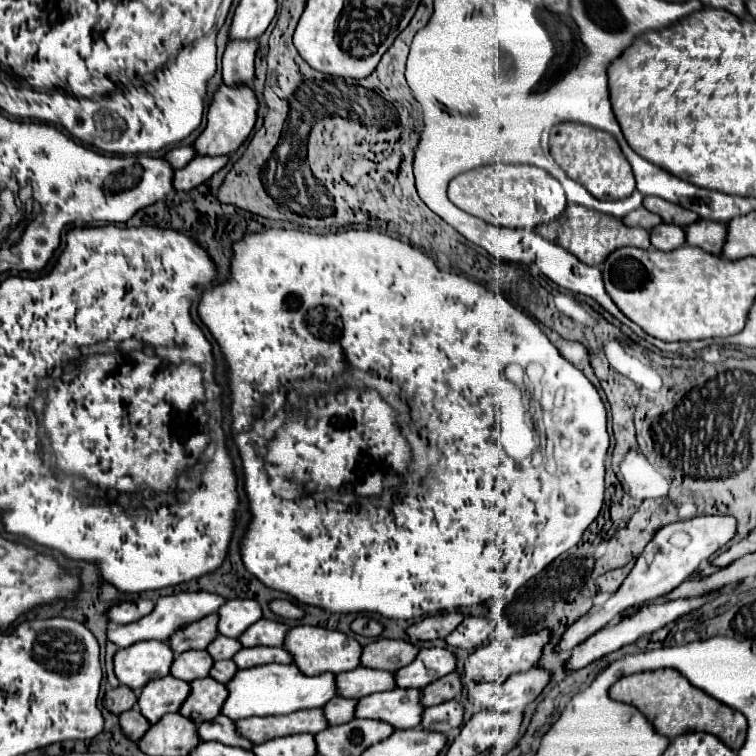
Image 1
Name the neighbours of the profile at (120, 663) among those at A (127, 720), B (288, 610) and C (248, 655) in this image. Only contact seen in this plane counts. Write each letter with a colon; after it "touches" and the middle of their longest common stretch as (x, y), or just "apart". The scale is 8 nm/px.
A: apart
B: apart
C: apart

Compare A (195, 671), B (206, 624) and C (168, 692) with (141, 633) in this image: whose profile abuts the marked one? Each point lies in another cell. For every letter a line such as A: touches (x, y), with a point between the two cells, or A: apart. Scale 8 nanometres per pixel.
A: apart
B: touches (189, 622)
C: apart

